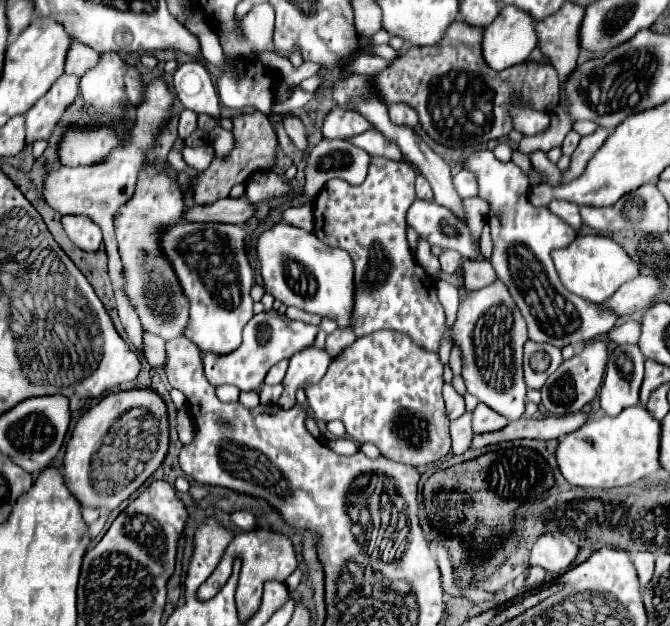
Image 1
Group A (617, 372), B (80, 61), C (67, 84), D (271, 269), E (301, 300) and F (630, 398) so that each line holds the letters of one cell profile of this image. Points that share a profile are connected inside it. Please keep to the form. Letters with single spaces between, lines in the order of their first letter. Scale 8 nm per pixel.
A F
B
C
D E

